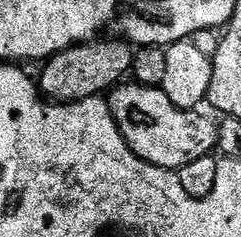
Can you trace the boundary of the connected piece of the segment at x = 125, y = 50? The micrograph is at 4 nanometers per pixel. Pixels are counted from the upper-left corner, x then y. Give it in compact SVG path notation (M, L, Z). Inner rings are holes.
M115 37L103 38L81 42L79 46L72 46L47 59L43 63L44 71L40 78L38 74L41 95L57 104L81 102L103 95L121 85L129 77L132 68L133 47Z

